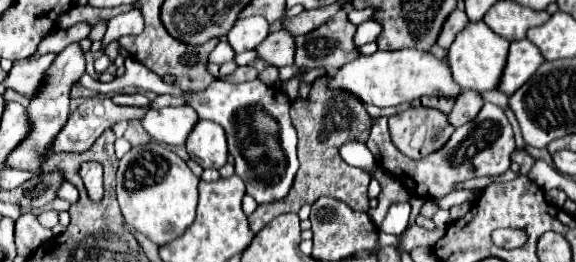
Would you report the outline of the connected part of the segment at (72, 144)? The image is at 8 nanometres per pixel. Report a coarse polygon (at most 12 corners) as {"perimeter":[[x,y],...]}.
{"perimeter":[[88,98],[70,114],[48,156],[84,152],[120,120],[140,120],[150,106]]}

